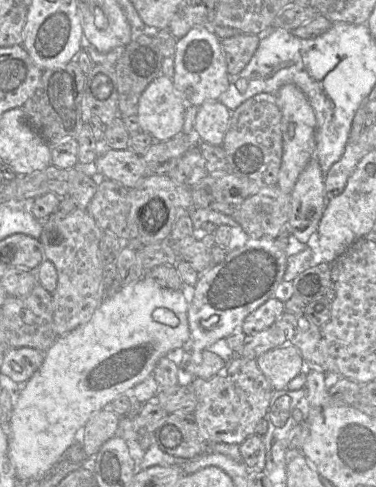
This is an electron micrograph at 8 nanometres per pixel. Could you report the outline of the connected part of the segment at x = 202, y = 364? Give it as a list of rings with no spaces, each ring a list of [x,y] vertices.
[[[186,342],[183,348],[183,357],[180,367],[193,376],[208,380],[224,371],[227,361],[219,355],[206,350],[194,349],[190,342]]]

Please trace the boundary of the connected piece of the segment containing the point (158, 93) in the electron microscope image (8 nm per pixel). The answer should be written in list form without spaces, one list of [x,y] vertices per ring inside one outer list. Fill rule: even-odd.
[[[162,74],[149,84],[140,98],[140,127],[156,142],[170,140],[182,133],[185,115],[185,101],[175,90],[172,79]]]

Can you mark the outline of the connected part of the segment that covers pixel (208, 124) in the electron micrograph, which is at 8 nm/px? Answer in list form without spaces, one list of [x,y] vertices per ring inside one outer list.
[[[219,100],[203,103],[195,119],[195,130],[200,142],[223,146],[231,116],[232,112]]]

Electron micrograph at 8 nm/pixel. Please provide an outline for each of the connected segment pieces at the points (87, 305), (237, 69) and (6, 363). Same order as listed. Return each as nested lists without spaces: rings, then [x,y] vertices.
[[[71,210],[65,217],[56,213],[43,222],[40,241],[45,248],[45,257],[53,263],[58,274],[58,284],[53,293],[53,321],[56,339],[63,337],[90,320],[103,298],[103,272],[100,262],[101,233],[87,210]]]
[[[238,34],[221,40],[229,75],[237,75],[247,66],[259,41],[259,36],[252,34]]]
[[[35,348],[8,349],[3,355],[1,371],[14,382],[27,383],[41,367],[44,357],[45,352]]]

